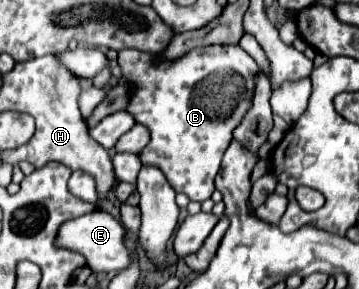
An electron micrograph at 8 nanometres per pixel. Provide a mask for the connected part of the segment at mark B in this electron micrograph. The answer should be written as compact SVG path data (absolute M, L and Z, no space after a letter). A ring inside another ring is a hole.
M238 44L194 48L176 60L160 60L160 58L154 58L152 54L146 54L134 48L124 48L118 52L118 64L122 68L124 80L130 86L130 94L128 94L130 100L124 110L132 114L132 118L138 124L146 126L150 132L150 142L138 154L142 164L160 168L168 184L176 192L184 192L190 200L204 202L214 192L214 176L218 174L222 152L226 144L230 144L232 132L238 126L238 120L242 120L246 108L250 108L258 64ZM206 78L210 78L210 86L204 86L204 96L202 96L198 92Z

